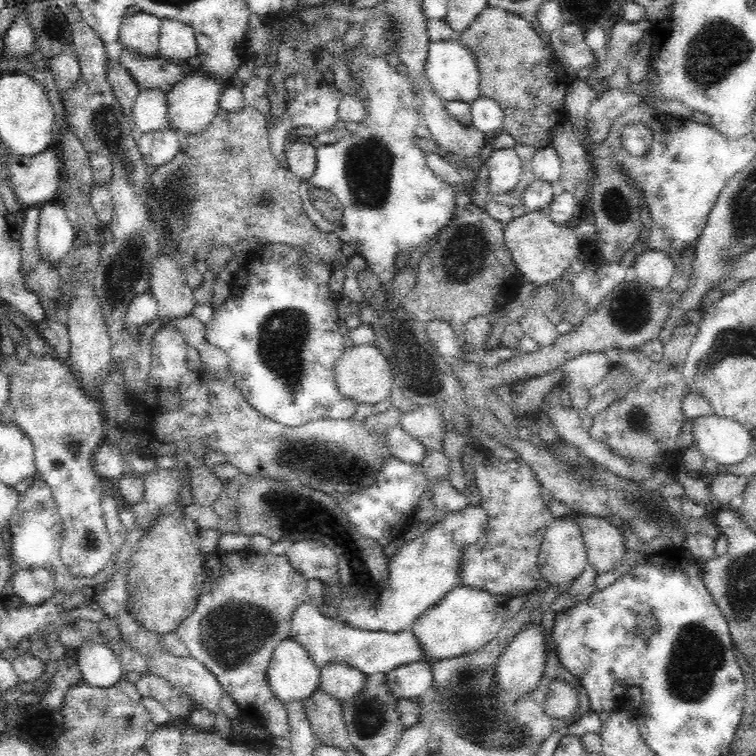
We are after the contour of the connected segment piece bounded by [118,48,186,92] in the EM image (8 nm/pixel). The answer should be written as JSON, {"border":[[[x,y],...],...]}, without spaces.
{"border":[[[126,48],[121,52],[118,62],[143,88],[154,87],[166,92],[186,76],[180,66],[165,58],[134,55]]]}

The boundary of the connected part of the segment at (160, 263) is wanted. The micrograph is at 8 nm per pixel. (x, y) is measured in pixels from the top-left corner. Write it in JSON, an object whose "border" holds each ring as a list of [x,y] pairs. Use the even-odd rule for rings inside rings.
{"border":[[[156,256],[151,262],[150,291],[157,301],[157,316],[142,328],[143,337],[150,340],[170,320],[192,315],[197,304],[194,288],[186,282],[184,271],[174,257]]]}

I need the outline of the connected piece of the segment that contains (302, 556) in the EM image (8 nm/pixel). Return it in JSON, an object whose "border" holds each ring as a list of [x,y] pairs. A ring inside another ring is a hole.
{"border":[[[302,539],[291,543],[285,552],[290,564],[307,580],[317,578],[326,586],[338,584],[340,560],[325,544]]]}

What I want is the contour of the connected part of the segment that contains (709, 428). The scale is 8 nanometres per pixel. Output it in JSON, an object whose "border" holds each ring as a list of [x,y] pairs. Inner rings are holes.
{"border":[[[714,414],[689,422],[695,447],[720,465],[742,462],[754,447],[752,432],[735,420]]]}

